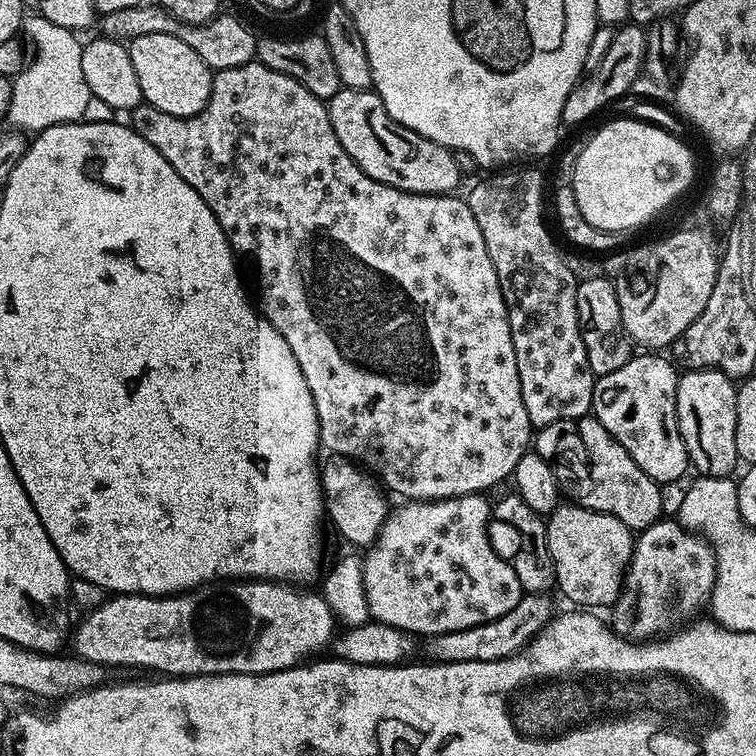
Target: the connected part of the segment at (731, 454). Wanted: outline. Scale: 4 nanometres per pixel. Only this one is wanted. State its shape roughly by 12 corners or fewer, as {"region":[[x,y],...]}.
{"region":[[715,370],[676,382],[688,463],[720,480],[738,465],[736,388]]}

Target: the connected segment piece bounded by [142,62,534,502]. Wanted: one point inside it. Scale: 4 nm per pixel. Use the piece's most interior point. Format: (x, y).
(389, 300)

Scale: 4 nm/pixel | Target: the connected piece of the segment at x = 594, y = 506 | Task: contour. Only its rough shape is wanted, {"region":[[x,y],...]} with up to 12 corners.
{"region":[[589,414],[593,512],[633,534],[662,516],[661,485]]}

